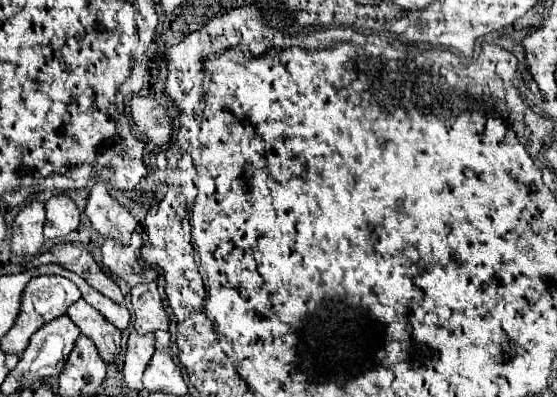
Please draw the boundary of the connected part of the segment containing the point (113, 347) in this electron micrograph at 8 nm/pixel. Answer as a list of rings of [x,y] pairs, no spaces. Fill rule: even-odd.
[[[83,298],[77,300],[69,310],[69,318],[79,326],[81,334],[89,336],[105,362],[113,362],[121,352],[121,330],[113,328],[109,320],[105,320],[91,304],[87,304]]]

